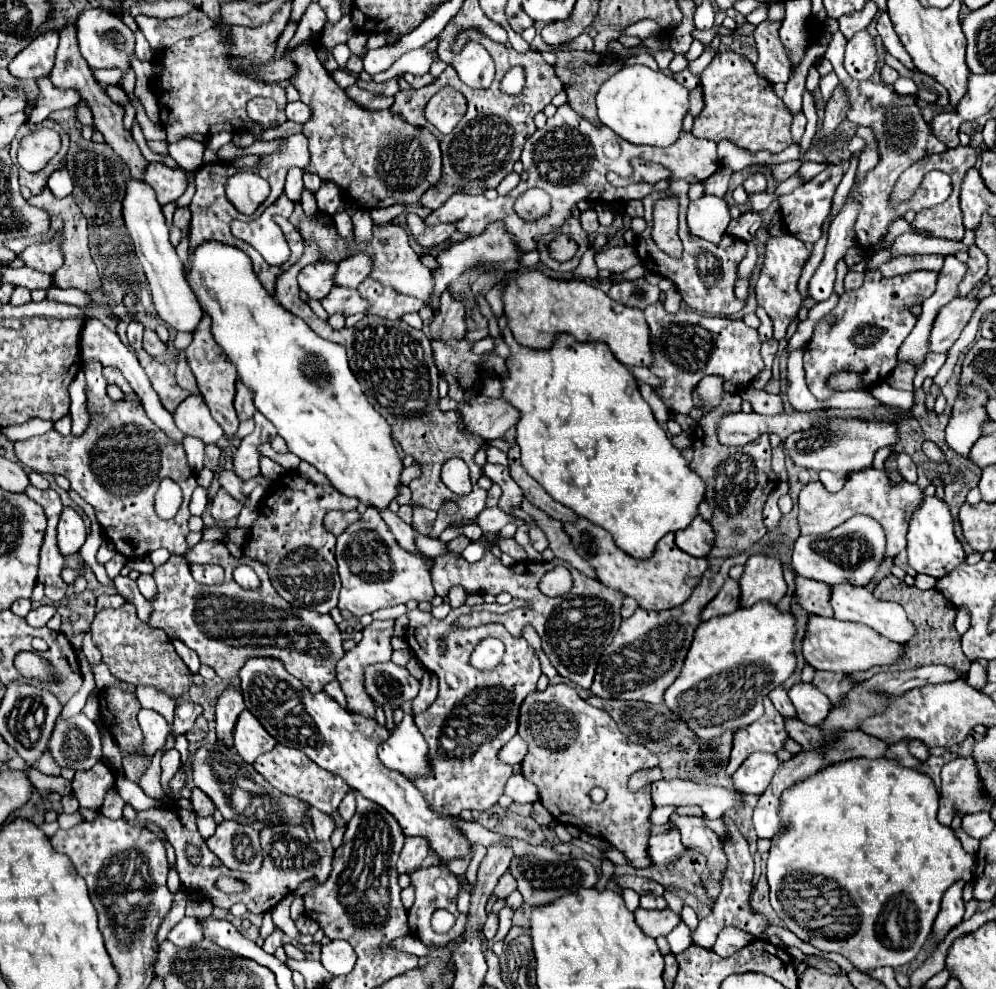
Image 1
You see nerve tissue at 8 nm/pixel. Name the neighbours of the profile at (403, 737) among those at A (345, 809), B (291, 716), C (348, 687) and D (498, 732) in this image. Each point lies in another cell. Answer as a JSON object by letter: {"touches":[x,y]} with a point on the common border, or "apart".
{"A":"apart","B":{"touches":[388,767]},"C":"apart","D":{"touches":[428,749]}}

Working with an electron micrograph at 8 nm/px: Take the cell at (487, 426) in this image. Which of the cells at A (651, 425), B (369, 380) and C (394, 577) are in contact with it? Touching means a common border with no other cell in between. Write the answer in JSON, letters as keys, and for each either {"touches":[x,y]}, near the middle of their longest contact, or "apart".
{"A":{"touches":[514,407]},"B":{"touches":[462,418]},"C":"apart"}

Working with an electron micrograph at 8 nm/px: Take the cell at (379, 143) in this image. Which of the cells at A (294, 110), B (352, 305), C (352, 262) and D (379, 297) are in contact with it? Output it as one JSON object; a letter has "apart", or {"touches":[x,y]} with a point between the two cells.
{"A":{"touches":[310,108]},"B":"apart","C":"apart","D":"apart"}

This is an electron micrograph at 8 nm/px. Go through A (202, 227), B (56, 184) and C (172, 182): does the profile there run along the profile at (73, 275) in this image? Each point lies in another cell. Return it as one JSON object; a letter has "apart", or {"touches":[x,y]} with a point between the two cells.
{"A":"apart","B":{"touches":[54,195]},"C":"apart"}

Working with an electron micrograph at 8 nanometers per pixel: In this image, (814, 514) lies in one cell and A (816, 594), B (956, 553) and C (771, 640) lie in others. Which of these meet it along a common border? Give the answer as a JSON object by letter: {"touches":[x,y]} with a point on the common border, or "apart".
{"A":"apart","B":{"touches":[910,521]},"C":"apart"}

